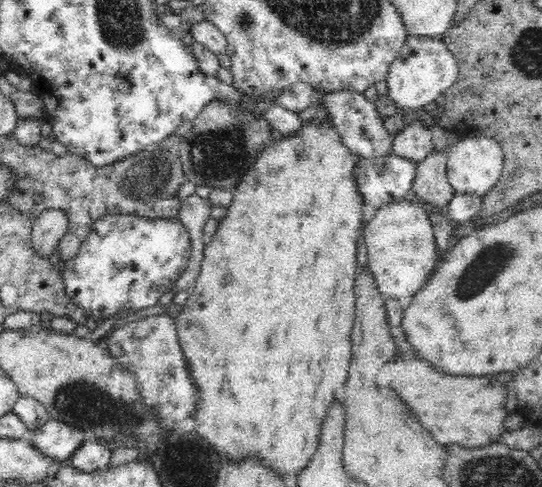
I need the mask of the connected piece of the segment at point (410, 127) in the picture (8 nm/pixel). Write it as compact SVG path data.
M422 116L415 117L405 124L399 134L394 135L392 152L415 163L425 160L434 152L431 132L431 129L425 127Z

